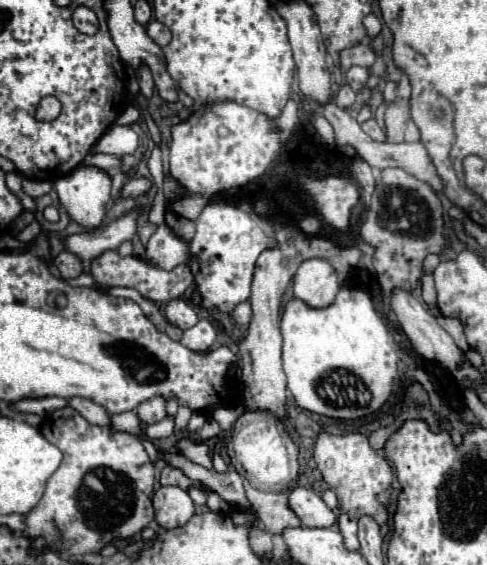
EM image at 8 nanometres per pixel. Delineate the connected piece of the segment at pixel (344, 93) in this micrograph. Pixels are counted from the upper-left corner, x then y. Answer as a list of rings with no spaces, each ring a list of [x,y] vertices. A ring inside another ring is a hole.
[[[345,83],[345,85],[339,89],[339,93],[337,93],[337,97],[335,97],[335,103],[337,103],[339,107],[347,109],[347,107],[353,105],[353,101],[355,101],[355,91]]]

